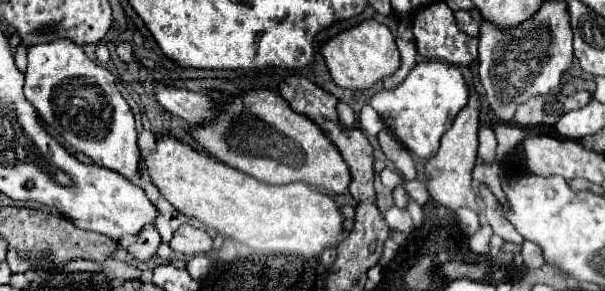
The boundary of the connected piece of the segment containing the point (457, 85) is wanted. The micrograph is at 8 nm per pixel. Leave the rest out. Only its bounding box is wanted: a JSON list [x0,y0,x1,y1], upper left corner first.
[368,62,468,158]

